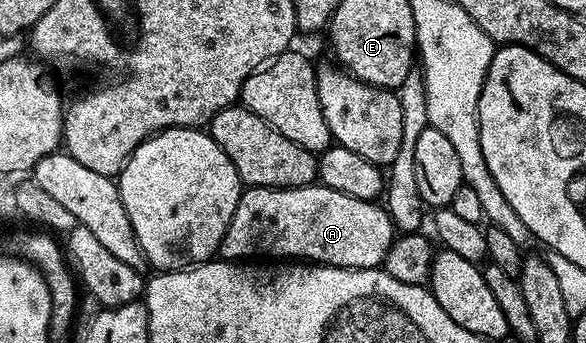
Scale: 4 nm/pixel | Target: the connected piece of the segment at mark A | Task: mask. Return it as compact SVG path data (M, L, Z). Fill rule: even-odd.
M314 183L303 188L275 189L250 186L242 192L221 240L220 256L244 262L257 254L294 259L333 268L376 269L395 240L391 217L372 201L347 197Z

